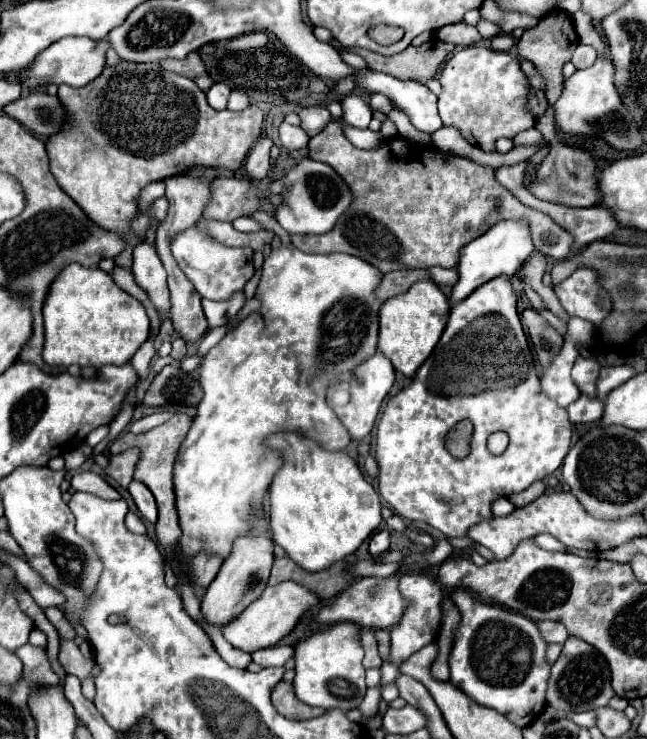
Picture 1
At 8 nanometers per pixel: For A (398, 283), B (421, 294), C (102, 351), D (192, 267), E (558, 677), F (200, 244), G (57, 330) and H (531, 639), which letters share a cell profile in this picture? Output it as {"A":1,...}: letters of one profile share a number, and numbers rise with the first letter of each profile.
{"A":1,"B":2,"C":3,"D":4,"E":5,"F":4,"G":3,"H":6}

